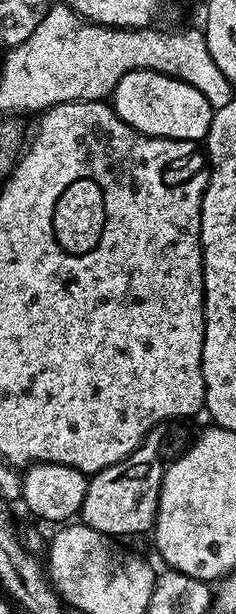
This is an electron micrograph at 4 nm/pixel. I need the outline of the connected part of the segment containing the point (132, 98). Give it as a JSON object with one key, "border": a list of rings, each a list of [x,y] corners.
{"border":[[[156,71],[125,73],[111,92],[109,103],[117,117],[121,117],[121,121],[125,121],[134,131],[162,139],[206,140],[213,114],[209,101],[205,101],[193,85]]]}

